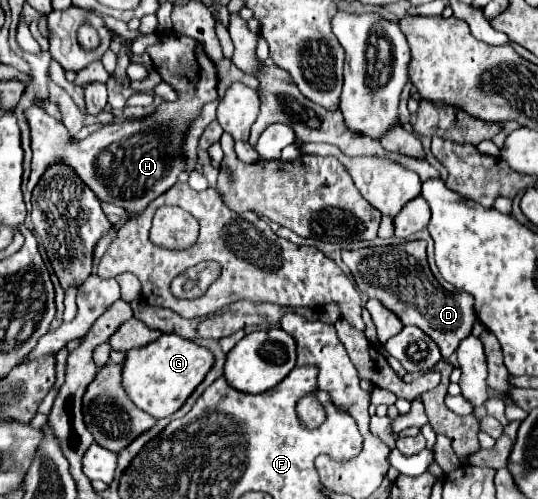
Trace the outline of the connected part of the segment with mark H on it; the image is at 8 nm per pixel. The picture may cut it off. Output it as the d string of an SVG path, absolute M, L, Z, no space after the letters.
M170 31L162 35L158 45L146 49L152 57L154 69L170 83L176 93L176 103L162 103L156 113L144 121L124 121L120 125L106 125L86 139L74 139L62 121L46 115L42 107L34 105L26 111L30 129L32 129L32 173L30 173L27 190L32 192L40 181L46 167L54 163L68 163L70 169L96 193L100 201L110 201L124 207L130 215L140 215L150 201L170 189L178 175L184 171L184 159L180 153L180 143L184 137L186 123L198 115L200 107L206 101L216 99L216 67L204 55L198 41Z

